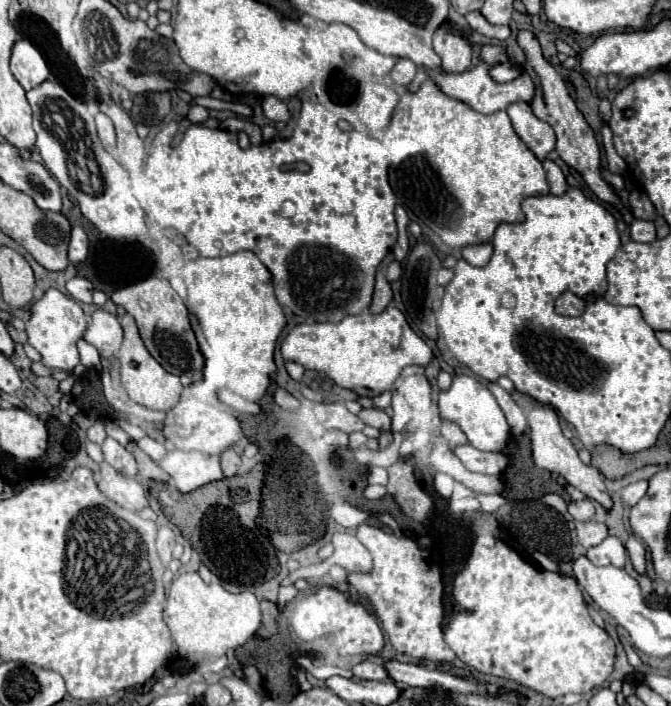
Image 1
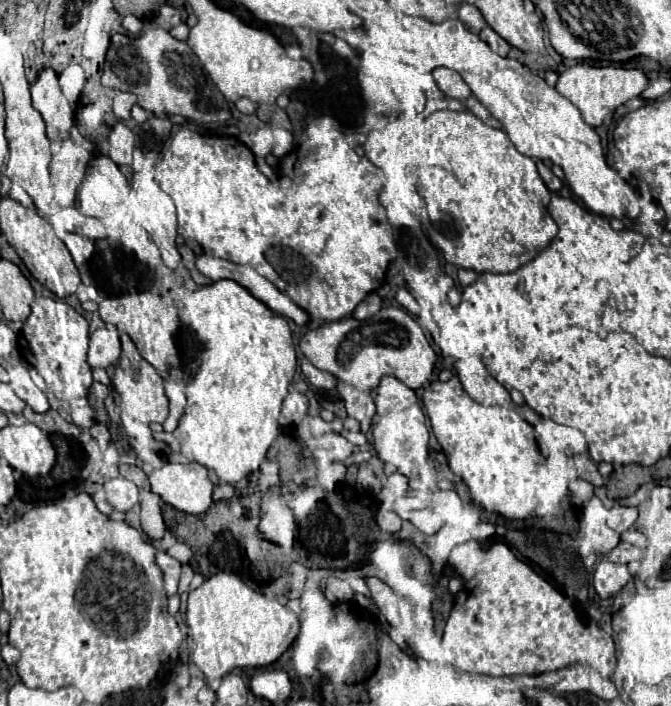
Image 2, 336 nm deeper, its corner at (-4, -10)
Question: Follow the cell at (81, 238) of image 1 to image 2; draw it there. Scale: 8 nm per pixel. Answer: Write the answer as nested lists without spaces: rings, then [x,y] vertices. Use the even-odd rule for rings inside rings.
[[[65,234],[63,244],[67,246],[67,250],[69,250],[69,254],[77,266],[81,266],[95,250],[93,242],[87,238],[81,238],[79,234]]]

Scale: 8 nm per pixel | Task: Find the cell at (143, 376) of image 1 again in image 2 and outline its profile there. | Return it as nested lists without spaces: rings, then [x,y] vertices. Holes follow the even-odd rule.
[[[121,334],[121,360],[115,366],[115,378],[113,378],[113,388],[121,398],[121,410],[129,414],[131,418],[151,424],[159,422],[163,424],[167,418],[167,398],[165,398],[165,384],[161,376],[155,372],[155,368],[139,356],[135,350],[131,338],[127,334]]]

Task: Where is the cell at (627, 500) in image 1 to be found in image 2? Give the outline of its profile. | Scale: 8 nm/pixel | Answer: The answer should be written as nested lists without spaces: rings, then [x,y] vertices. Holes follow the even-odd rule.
[[[613,506],[609,512],[609,528],[613,528],[615,532],[625,532],[629,530],[637,520],[637,508],[633,506]]]

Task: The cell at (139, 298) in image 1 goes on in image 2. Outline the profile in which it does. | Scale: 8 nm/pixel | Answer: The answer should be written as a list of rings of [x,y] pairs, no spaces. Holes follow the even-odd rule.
[[[127,292],[115,298],[101,298],[97,304],[101,320],[107,324],[115,324],[119,332],[127,334],[133,340],[137,352],[157,370],[161,378],[167,378],[171,358],[175,356],[175,346],[173,346],[173,336],[165,324],[167,304],[163,302],[163,298],[151,292]]]

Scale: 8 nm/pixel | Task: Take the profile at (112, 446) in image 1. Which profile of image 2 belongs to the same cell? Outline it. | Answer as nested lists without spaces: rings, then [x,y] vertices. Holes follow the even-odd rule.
[[[121,482],[119,486],[111,486],[105,488],[107,494],[107,502],[113,510],[121,510],[127,512],[129,508],[133,508],[139,502],[139,488],[131,482]]]

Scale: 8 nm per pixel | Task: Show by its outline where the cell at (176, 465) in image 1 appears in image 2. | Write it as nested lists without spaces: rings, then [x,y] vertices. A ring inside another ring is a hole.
[[[171,464],[157,468],[149,474],[151,490],[169,506],[187,512],[203,514],[213,504],[213,484],[205,466]]]

